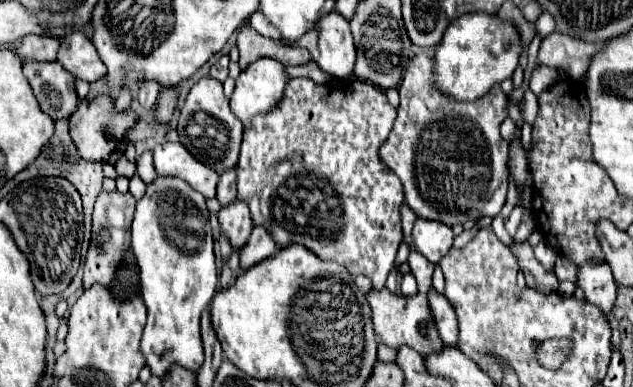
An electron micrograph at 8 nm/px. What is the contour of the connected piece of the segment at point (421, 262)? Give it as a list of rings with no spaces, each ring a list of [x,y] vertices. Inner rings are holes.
[[[403,204],[400,207],[402,231],[404,235],[404,241],[410,248],[410,255],[408,263],[411,272],[417,278],[418,293],[415,295],[415,299],[405,299],[403,295],[397,295],[397,293],[389,293],[387,289],[373,289],[371,293],[367,293],[367,301],[371,305],[371,311],[373,311],[373,325],[375,325],[375,333],[381,337],[381,343],[385,343],[387,347],[401,347],[401,345],[409,345],[411,349],[415,349],[421,357],[427,357],[431,355],[431,351],[441,351],[445,345],[443,341],[439,339],[439,331],[435,327],[435,319],[431,315],[431,309],[427,307],[427,292],[432,286],[432,276],[434,273],[434,265],[429,263],[425,257],[423,257],[412,244],[411,232],[417,215],[411,210],[411,208]]]

